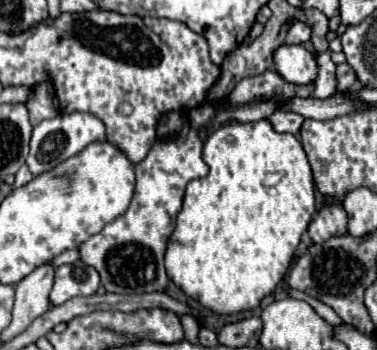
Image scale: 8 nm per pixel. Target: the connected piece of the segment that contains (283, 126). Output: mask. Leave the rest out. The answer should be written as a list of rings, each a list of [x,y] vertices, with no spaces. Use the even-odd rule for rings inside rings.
[[[277,110],[271,118],[271,124],[277,132],[289,132],[289,134],[299,134],[299,128],[303,124],[303,116],[295,114],[295,112],[283,112],[283,110]]]

